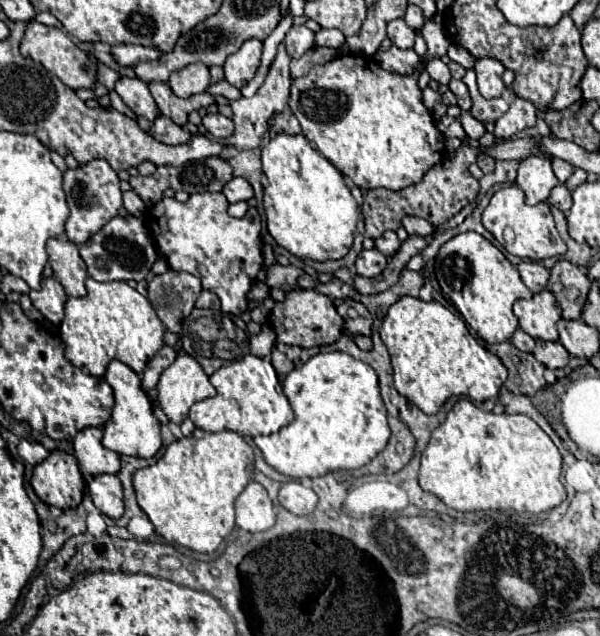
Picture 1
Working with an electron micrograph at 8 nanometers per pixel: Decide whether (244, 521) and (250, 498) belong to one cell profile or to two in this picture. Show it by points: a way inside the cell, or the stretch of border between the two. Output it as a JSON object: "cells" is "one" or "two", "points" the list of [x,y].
{"cells":"one","points":[[255,518]]}

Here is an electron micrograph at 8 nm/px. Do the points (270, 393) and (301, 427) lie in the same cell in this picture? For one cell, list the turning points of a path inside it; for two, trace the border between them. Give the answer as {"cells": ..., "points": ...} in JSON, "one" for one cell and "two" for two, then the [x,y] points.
{"cells":"two","points":[[253,438],[257,437],[257,435],[267,436],[278,433],[287,425],[290,425],[295,420],[293,409]]}

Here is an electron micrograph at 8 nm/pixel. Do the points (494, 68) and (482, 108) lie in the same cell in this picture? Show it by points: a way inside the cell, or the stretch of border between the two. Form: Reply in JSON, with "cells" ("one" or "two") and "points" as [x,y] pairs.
{"cells":"two","points":[[474,68],[477,78],[477,85],[483,97],[486,97],[487,99],[494,99],[495,97],[505,95]]}

